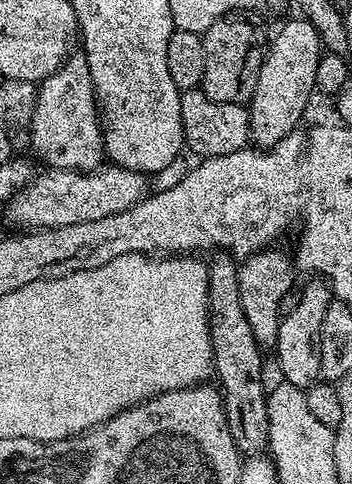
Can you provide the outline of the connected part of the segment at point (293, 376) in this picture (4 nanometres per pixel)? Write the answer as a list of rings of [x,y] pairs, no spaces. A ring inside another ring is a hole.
[[[321,278],[310,279],[310,284],[301,292],[297,301],[282,315],[277,331],[275,358],[283,370],[285,380],[295,386],[308,389],[310,384],[318,383],[321,376],[321,331],[327,306],[334,303],[335,297],[326,281]],[[290,311],[290,312],[289,312]]]

